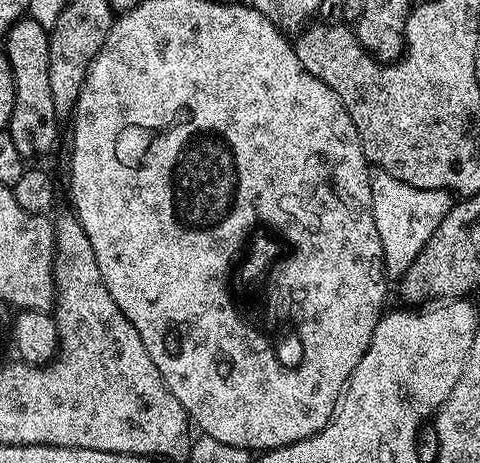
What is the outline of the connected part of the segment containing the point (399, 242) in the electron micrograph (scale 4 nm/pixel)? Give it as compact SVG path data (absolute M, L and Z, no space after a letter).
M378 169L371 173L370 189L373 217L376 221L377 234L380 235L382 260L385 262L387 275L400 278L443 221L444 215L454 203L453 195L445 189L424 190L422 187L408 186L407 183L392 178L386 171Z

